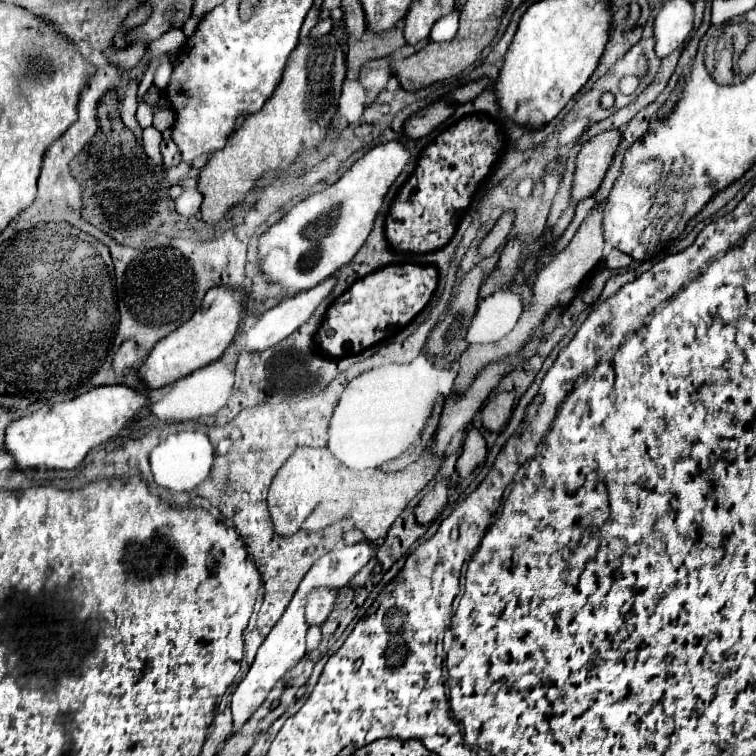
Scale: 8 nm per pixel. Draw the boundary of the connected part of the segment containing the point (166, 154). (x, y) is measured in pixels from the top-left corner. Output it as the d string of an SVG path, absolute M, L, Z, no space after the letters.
M164 140L162 146L160 146L160 150L162 150L162 158L164 158L164 166L166 168L178 166L178 162L180 162L180 150L176 148L176 144L172 140Z

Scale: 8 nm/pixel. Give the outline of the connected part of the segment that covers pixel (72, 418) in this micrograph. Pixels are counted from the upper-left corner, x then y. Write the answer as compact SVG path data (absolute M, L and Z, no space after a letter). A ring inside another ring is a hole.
M124 384L98 386L68 402L42 406L30 416L12 422L6 428L6 450L16 458L18 468L54 468L72 470L98 444L116 436L122 428L136 422L138 412L148 406L148 396Z

